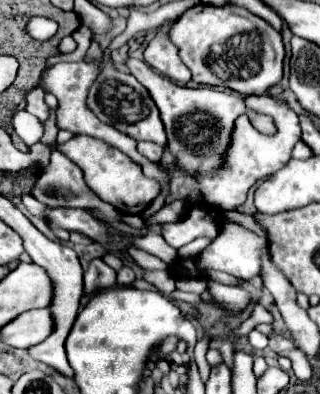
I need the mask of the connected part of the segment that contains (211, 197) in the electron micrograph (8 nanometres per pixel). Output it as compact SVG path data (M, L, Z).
M268 94L246 96L244 102L246 102L246 108L250 108L254 112L268 114L276 124L276 134L258 132L252 126L248 114L242 114L238 117L236 124L234 124L234 132L230 134L230 144L222 156L222 164L210 172L196 174L196 182L198 182L198 188L202 192L204 202L208 206L218 208L218 210L236 210L238 206L242 206L246 202L246 194L248 194L250 186L254 186L258 180L278 172L280 168L284 168L286 162L290 160L292 146L300 140L298 116L288 106L288 102L284 102L282 98L268 96Z

